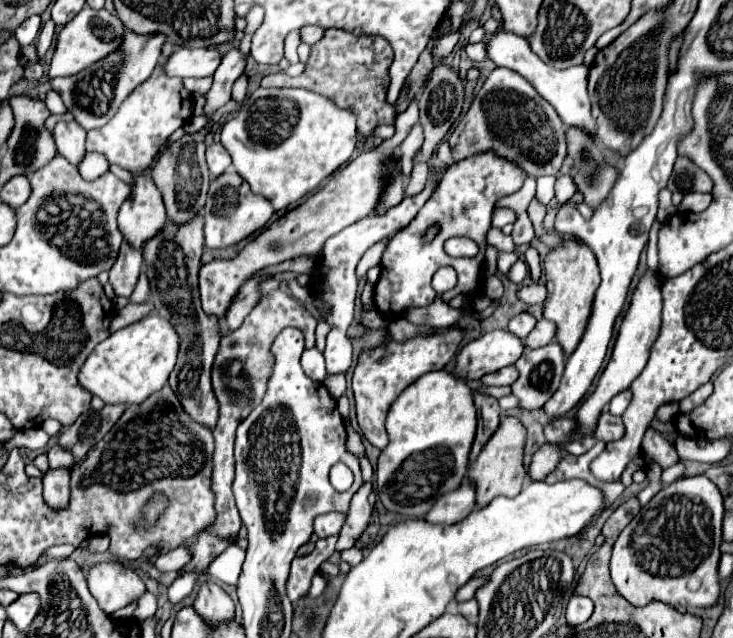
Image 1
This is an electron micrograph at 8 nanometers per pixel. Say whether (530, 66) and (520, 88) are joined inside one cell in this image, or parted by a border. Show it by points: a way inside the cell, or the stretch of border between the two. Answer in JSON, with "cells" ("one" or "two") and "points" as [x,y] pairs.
{"cells":"two","points":[[497,67],[510,68],[523,76],[525,80],[528,80],[533,85],[533,88],[555,108],[560,119],[566,124],[566,127]]}

